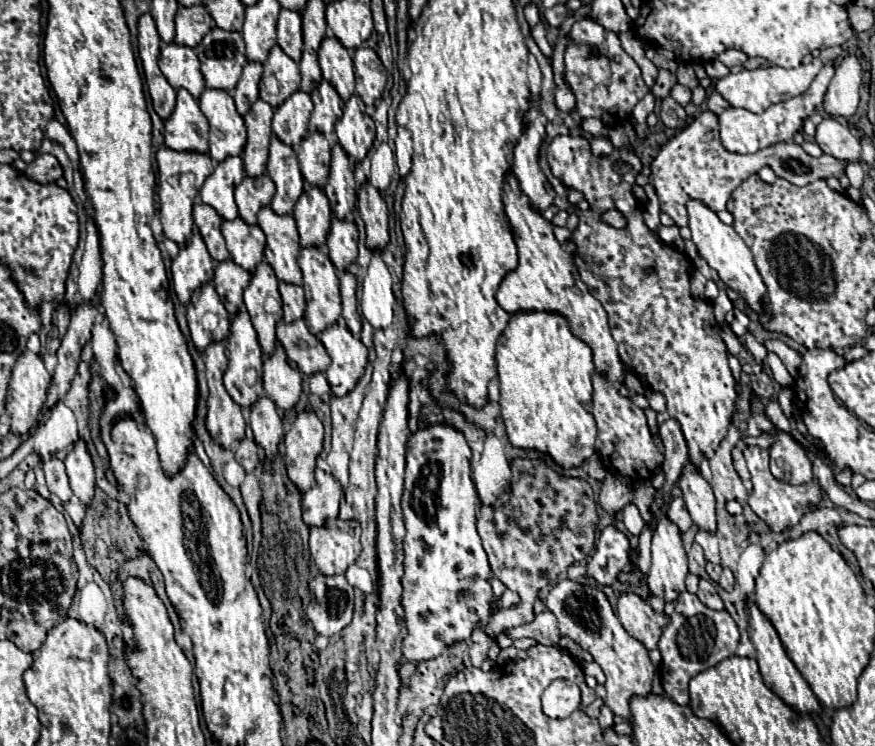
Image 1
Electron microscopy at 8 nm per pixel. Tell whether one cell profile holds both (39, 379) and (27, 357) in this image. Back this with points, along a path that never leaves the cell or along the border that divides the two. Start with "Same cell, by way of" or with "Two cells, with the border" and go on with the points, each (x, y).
Same cell, by way of (32, 368)

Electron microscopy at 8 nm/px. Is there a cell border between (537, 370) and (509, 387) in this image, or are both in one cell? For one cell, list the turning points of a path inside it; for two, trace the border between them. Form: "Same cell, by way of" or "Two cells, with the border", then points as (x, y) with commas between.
Same cell, by way of (523, 377)

